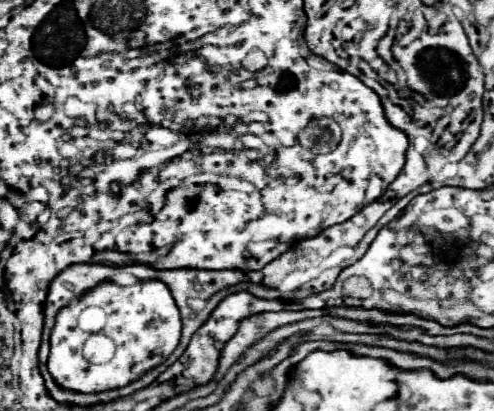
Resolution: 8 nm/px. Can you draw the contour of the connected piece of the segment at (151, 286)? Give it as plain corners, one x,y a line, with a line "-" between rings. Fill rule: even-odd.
159,279
135,281
129,287
121,287
115,281
101,281
91,291
85,291
71,305
59,309
55,317
55,327
51,331
51,353
47,367
53,379
61,387
71,391
93,393
117,389
135,381
137,377
141,377
141,373
165,361
165,357
169,357
169,353
179,343
179,327
181,327
179,307
163,281
-
87,307
103,309
107,317
103,333
111,337
117,345
115,357
107,365
91,365
81,353
89,333
79,327
79,317
81,311

